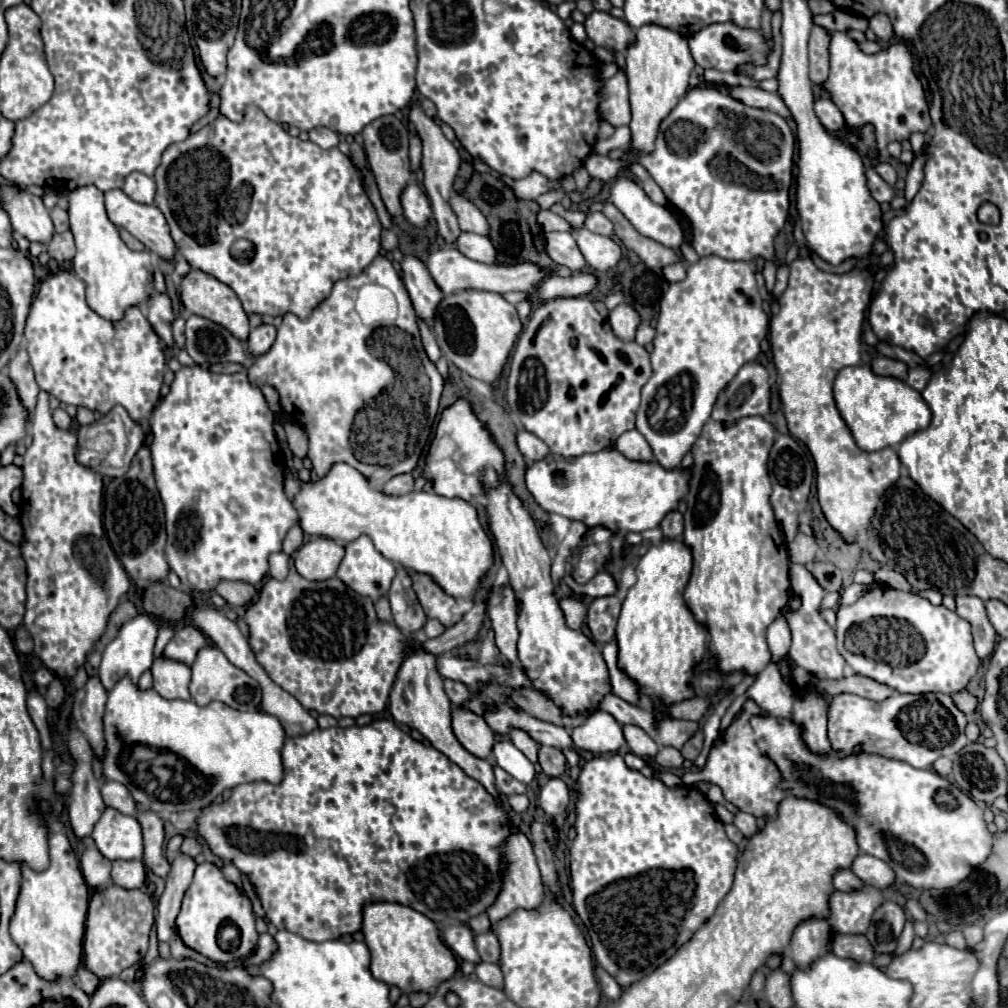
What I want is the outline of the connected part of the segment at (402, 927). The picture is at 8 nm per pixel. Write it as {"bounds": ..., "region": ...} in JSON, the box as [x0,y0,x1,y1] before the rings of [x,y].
{"bounds":[361,902,457,994],"region":[[[395,902],[365,904],[361,932],[371,952],[371,974],[389,986],[399,986],[405,994],[413,990],[433,994],[439,982],[457,972],[457,960],[441,942],[435,922],[409,906]]]}

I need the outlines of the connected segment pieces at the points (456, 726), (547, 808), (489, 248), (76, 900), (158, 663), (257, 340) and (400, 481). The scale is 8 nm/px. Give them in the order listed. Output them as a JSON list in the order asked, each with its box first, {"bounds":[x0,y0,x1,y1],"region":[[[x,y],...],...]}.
[{"bounds":[453,708,495,760],"region":[[[453,708],[453,732],[467,752],[481,760],[489,758],[495,746],[495,738],[493,730],[481,716],[465,708]]]},{"bounds":[539,778,569,816],"region":[[[549,778],[539,792],[539,806],[547,816],[559,816],[569,804],[569,788],[561,778]]]},{"bounds":[455,232,495,264],"region":[[[461,232],[455,246],[463,256],[475,262],[483,262],[483,264],[495,262],[495,248],[487,236],[477,236],[473,232]]]},{"bounds":[9,798,89,980],"region":[[[39,798],[33,800],[33,806],[49,832],[51,864],[47,870],[35,872],[25,862],[21,862],[21,892],[15,914],[9,922],[9,930],[13,942],[21,948],[25,960],[33,964],[35,972],[45,980],[57,980],[59,976],[75,976],[75,968],[81,964],[81,942],[85,932],[89,890],[79,870],[77,856],[65,834],[59,810],[55,804],[43,808]]]},{"bounds":[151,656,191,700],"region":[[[157,656],[151,666],[153,688],[167,700],[187,700],[189,696],[189,680],[191,668],[187,664],[177,664],[177,660],[169,660],[165,656]]]},{"bounds":[247,324,277,356],"region":[[[261,324],[255,330],[251,330],[249,340],[247,340],[249,354],[253,354],[253,356],[265,354],[273,346],[275,336],[277,336],[277,328],[271,326],[271,324]]]},{"bounds":[381,474,413,496],"region":[[[401,474],[401,476],[395,476],[393,480],[389,480],[381,490],[385,494],[395,494],[395,496],[401,496],[401,494],[407,494],[413,490],[413,476],[411,474]]]}]

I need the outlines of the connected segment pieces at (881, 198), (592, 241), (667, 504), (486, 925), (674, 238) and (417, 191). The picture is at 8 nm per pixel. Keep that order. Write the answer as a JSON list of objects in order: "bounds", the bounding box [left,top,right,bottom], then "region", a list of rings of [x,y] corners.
[{"bounds":[865,166,895,202],"region":[[[867,166],[865,168],[865,180],[867,180],[867,188],[871,192],[871,196],[877,200],[877,202],[891,202],[891,198],[895,196],[893,188],[881,180],[881,176],[875,172],[873,166]]]},{"bounds":[575,228,621,272],"region":[[[579,228],[575,232],[575,242],[587,264],[597,272],[607,272],[621,260],[621,248],[611,238],[593,234],[587,228]]]},{"bounds":[525,448,689,532],"region":[[[607,448],[593,454],[583,454],[573,460],[563,460],[555,454],[527,464],[525,482],[535,502],[569,520],[581,520],[587,526],[607,526],[611,530],[643,532],[659,526],[663,516],[677,508],[677,502],[687,492],[689,474],[681,470],[665,470],[657,462],[633,462]]]},{"bounds":[469,912,491,934],"region":[[[485,912],[477,914],[473,920],[469,920],[469,928],[475,932],[475,934],[481,934],[481,932],[489,932],[491,930],[491,922],[489,922],[489,916]]]},{"bounds":[609,176,683,248],"region":[[[619,176],[615,178],[615,182],[611,184],[611,190],[609,190],[609,202],[613,206],[617,206],[621,210],[621,214],[635,226],[635,230],[667,248],[679,248],[681,242],[683,242],[683,230],[677,222],[677,218],[665,208],[665,206],[659,206],[655,202],[649,200],[649,196],[643,192],[643,186],[627,176]]]},{"bounds":[401,182,431,228],"region":[[[409,182],[405,190],[401,192],[401,206],[403,206],[403,216],[413,224],[423,228],[431,216],[431,204],[429,198],[425,196],[423,188],[419,188],[415,182]]]}]

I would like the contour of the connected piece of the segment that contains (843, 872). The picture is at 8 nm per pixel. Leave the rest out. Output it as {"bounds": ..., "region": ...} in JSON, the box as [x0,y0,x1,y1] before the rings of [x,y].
{"bounds":[833,868,863,892],"region":[[[841,868],[833,874],[833,886],[837,890],[843,890],[843,892],[849,892],[849,890],[855,890],[855,888],[861,888],[863,882],[849,870],[849,868]]]}

